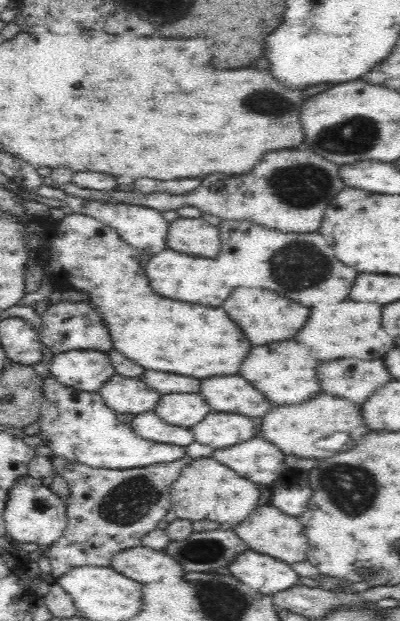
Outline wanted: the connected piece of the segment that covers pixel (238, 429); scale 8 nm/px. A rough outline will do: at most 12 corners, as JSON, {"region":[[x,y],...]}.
{"region":[[210,413],[190,431],[202,445],[226,449],[254,437],[244,415]]}

